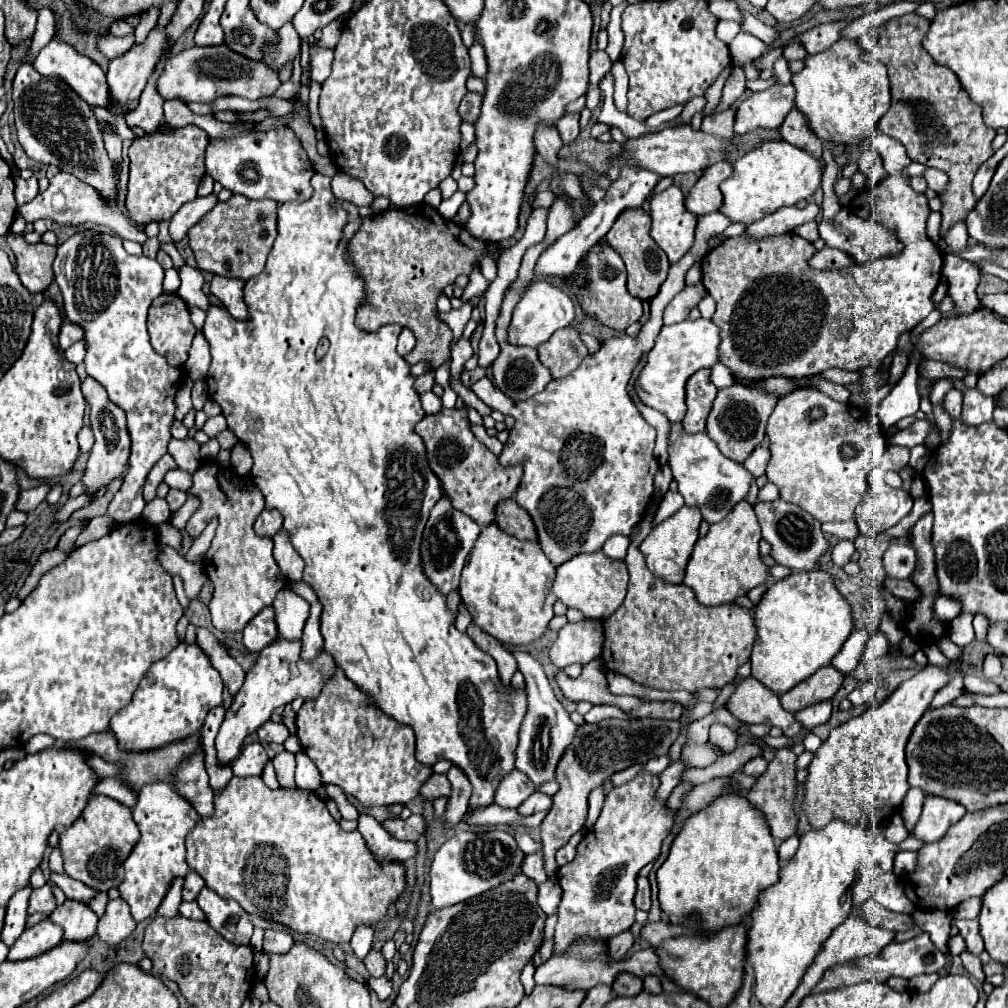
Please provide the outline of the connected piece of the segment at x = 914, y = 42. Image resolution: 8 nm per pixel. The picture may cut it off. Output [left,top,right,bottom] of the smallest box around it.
[871,14,997,234]

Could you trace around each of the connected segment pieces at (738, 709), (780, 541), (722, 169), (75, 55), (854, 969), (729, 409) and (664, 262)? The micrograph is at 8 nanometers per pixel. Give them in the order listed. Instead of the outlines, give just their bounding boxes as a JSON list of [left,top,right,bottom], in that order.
[[725,676,801,738],[755,500,829,572],[685,162,733,216],[34,42,111,108],[811,932,947,994],[707,384,781,462],[605,208,669,300]]

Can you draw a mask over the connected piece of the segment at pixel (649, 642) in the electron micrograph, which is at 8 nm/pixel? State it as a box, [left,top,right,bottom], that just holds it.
[601,512,755,692]

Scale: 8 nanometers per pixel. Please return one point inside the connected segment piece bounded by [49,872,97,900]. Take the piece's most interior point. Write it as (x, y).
(73, 890)

